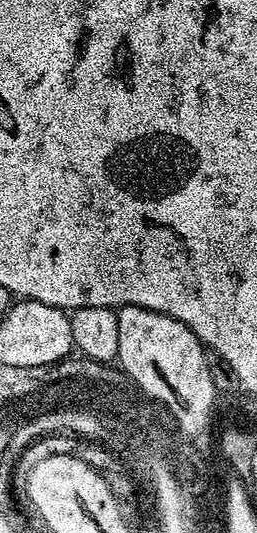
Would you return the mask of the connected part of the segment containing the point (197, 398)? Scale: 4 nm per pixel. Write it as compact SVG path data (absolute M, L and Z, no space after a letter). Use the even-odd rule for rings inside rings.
M119 307L118 313L118 358L122 360L123 371L129 376L135 385L142 390L148 397L157 397L157 399L166 399L166 405L176 409L177 419L182 419L182 427L202 427L206 423L206 411L211 411L214 406L208 402L216 392L212 373L208 369L206 360L207 348L176 317L168 317L164 313L156 313L152 309L143 307Z

